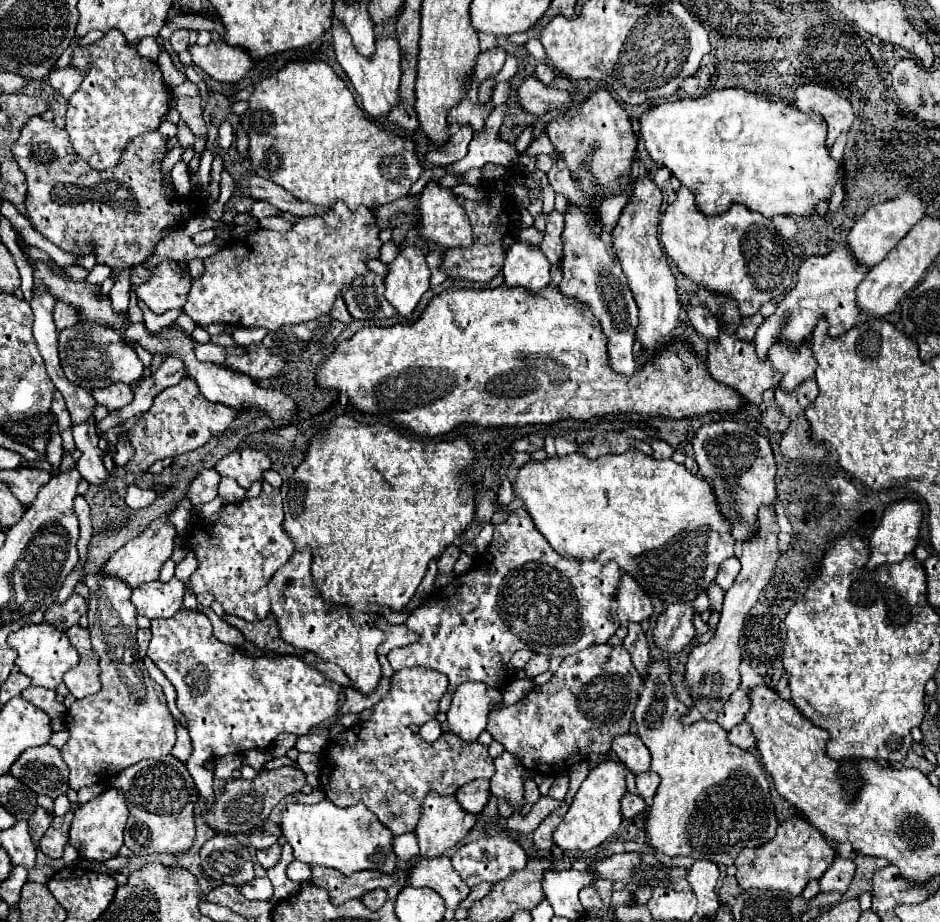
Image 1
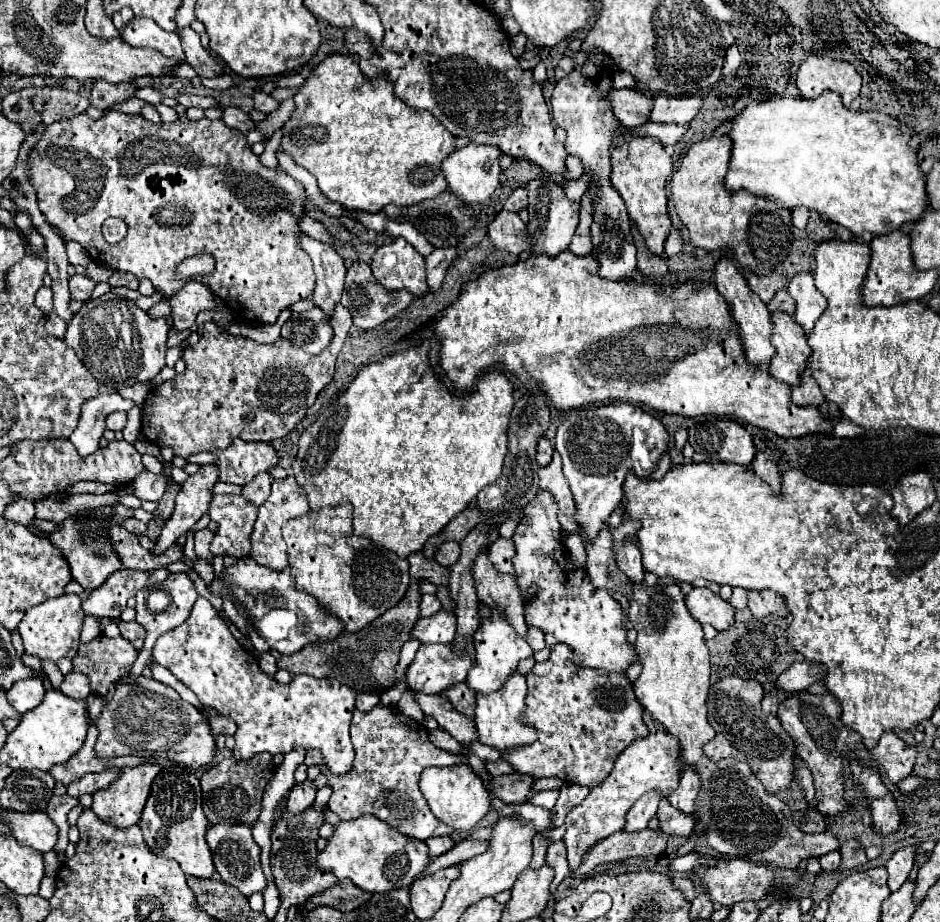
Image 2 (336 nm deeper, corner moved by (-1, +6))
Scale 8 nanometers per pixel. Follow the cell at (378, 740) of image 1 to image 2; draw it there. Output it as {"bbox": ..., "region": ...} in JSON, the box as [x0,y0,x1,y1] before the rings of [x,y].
{"bbox":[304,706,468,840],"region":[[[374,706],[374,710],[370,712],[354,710],[350,722],[350,738],[356,748],[356,762],[350,774],[342,778],[334,778],[334,774],[326,770],[323,756],[318,750],[306,752],[306,760],[304,760],[306,766],[318,766],[320,772],[328,778],[328,786],[332,788],[328,808],[332,812],[336,812],[342,820],[358,818],[360,814],[368,812],[388,822],[404,836],[414,836],[420,840],[426,840],[430,836],[452,834],[452,830],[446,824],[438,822],[438,818],[430,812],[418,782],[424,768],[468,764],[466,756],[452,754],[448,750],[434,746],[428,740],[428,734],[420,722],[406,718],[396,708],[384,708],[384,706]]]}

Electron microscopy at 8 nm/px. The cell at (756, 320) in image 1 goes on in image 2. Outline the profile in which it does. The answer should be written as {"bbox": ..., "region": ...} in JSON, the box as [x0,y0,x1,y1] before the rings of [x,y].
{"bbox":[768,290,794,314],"region":[[[778,290],[774,294],[774,298],[770,300],[770,304],[768,304],[768,310],[770,312],[788,312],[788,314],[794,314],[794,300],[788,296],[786,290]]]}

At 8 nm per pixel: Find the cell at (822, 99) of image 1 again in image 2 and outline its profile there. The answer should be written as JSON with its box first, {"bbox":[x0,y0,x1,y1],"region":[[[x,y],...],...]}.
{"bbox":[796,56,862,108],"region":[[[810,56],[800,64],[796,84],[804,98],[814,98],[820,96],[822,90],[832,90],[840,94],[844,106],[850,108],[850,102],[860,94],[862,78],[850,62]]]}

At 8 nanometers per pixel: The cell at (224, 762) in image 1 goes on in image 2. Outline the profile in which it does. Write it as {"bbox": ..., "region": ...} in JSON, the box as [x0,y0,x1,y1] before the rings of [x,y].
{"bbox":[202,710,236,736],"region":[[[202,710],[202,714],[206,716],[206,720],[210,722],[210,730],[212,730],[212,734],[214,736],[218,736],[218,734],[234,734],[234,730],[236,730],[236,724],[234,724],[234,720],[230,720],[230,718],[224,718],[224,716],[220,716],[220,714],[210,714],[210,712],[204,712]]]}

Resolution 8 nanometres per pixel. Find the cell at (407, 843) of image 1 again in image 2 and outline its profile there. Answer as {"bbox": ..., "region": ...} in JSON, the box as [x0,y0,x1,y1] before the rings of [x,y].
{"bbox":[426,836,454,856],"region":[[[436,836],[436,838],[428,838],[426,846],[428,846],[430,856],[436,856],[436,854],[444,854],[446,850],[450,850],[454,846],[454,842],[450,836]]]}

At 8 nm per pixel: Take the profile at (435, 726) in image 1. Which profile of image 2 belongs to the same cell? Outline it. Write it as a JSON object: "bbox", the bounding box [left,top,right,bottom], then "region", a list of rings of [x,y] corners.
{"bbox":[463,742,501,762],"region":[[[473,742],[470,745],[464,745],[463,747],[476,754],[476,756],[484,762],[495,762],[501,757],[496,749],[488,745],[483,745],[480,742]]]}

